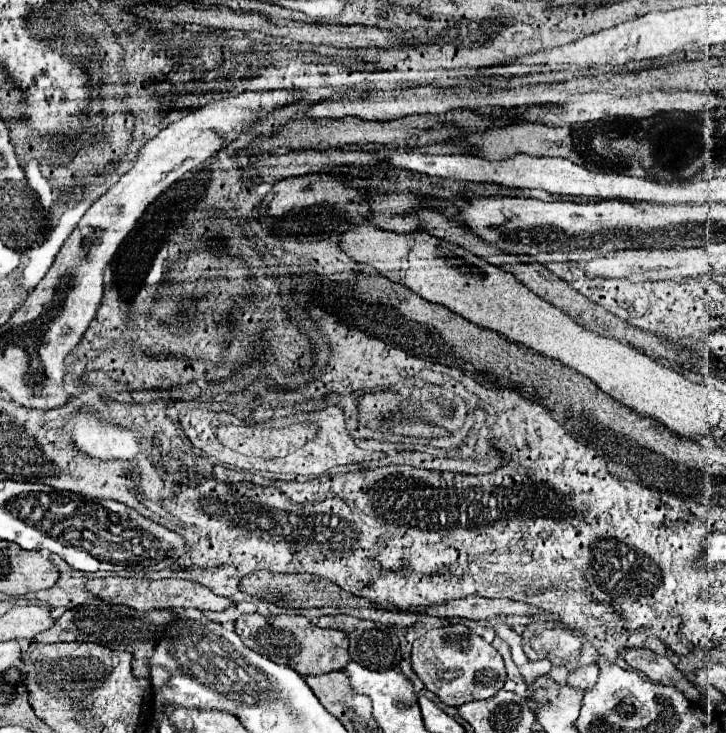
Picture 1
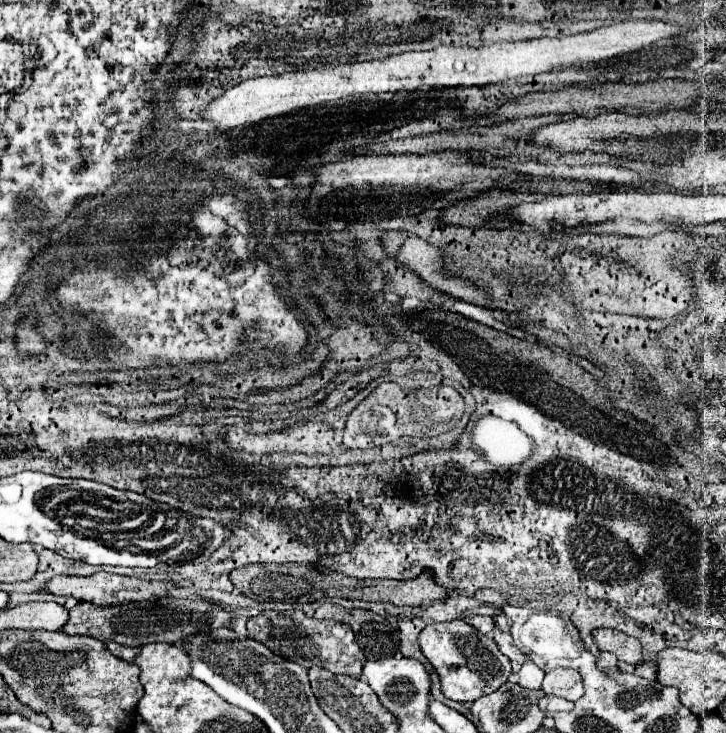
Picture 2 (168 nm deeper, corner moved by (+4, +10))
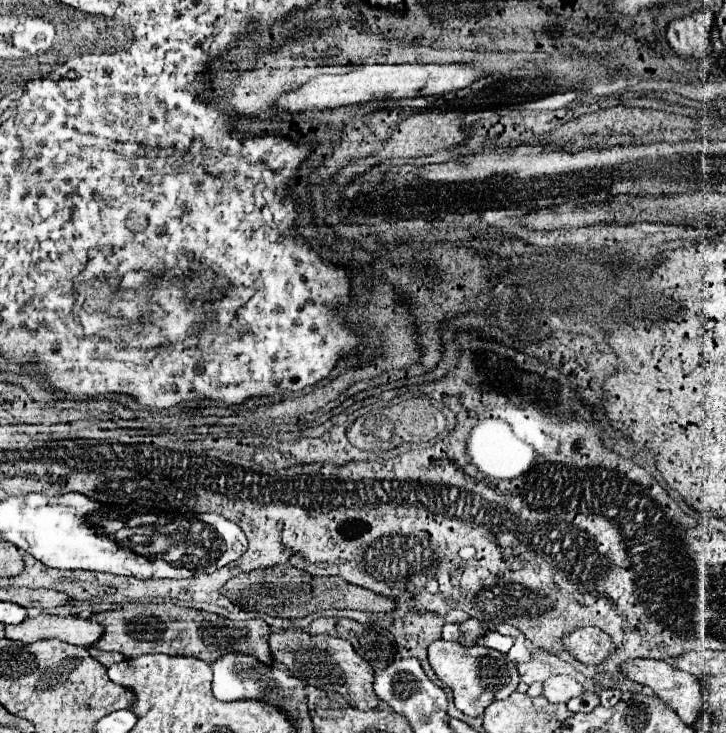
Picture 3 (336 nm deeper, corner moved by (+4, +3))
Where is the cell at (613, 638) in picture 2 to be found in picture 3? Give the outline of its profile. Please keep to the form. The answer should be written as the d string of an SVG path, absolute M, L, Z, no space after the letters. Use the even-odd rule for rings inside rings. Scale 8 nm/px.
M577 628L563 636L563 646L575 660L593 666L613 652L613 642L599 628Z

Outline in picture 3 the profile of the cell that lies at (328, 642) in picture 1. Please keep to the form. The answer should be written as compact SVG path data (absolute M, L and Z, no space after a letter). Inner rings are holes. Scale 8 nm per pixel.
M283 630L271 634L269 648L273 658L285 664L295 678L307 682L309 686L341 694L349 702L349 706L357 710L377 710L379 698L373 692L373 668L365 660L361 660L361 656L357 656L349 640L333 636L309 636L303 630Z

